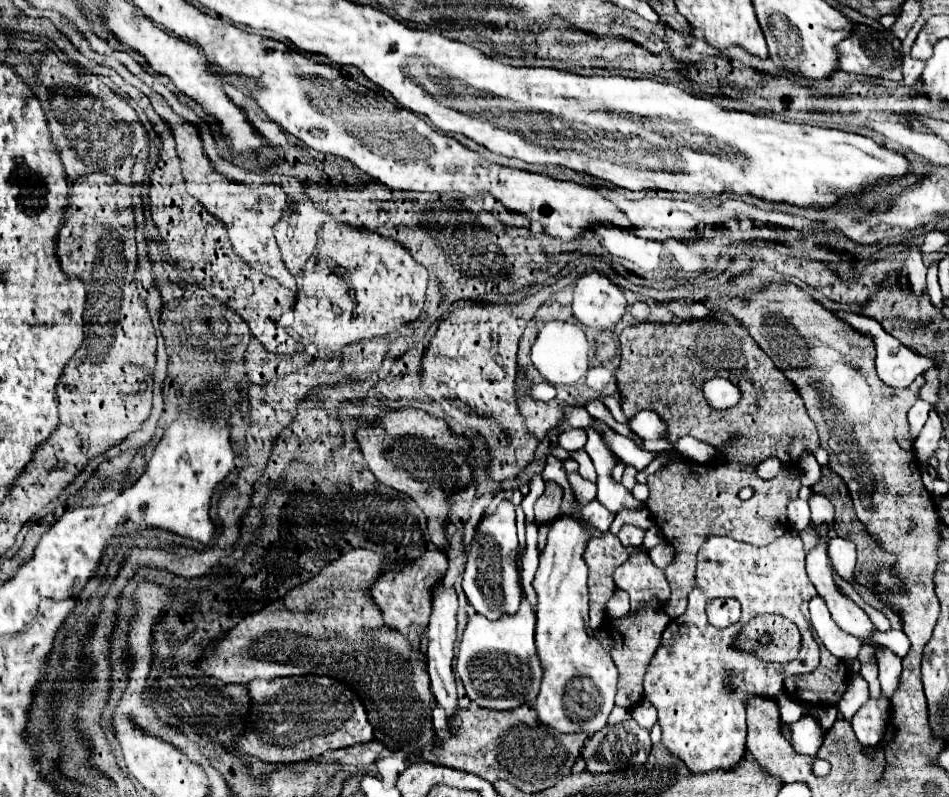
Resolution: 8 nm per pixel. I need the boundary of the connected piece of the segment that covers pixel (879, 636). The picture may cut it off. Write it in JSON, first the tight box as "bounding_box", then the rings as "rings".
{"bounding_box":[875,630,909,658],"rings":[[[899,630],[875,632],[875,642],[883,644],[889,650],[893,650],[893,654],[897,654],[899,658],[903,658],[907,654],[907,650],[909,650],[909,638]]]}

